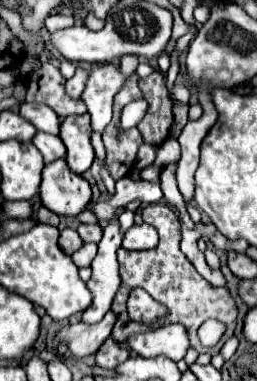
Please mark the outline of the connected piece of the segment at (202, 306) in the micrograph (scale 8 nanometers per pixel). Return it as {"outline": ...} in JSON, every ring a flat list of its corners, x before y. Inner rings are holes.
{"outline":[[159,202,159,204,149,204,143,208,143,220,145,222,151,222,151,226,155,226,155,230,159,232,159,244,157,248,153,250,145,250,145,252,129,252,129,250,123,250,119,248,117,250,117,258,119,258,119,276,121,276,121,288,117,290,115,294,115,300,113,300,113,306,111,310,115,312,117,316,117,322,113,326,113,334,115,340,123,342,129,334,133,332,144,332,148,327,145,324,137,323,129,320,127,316,127,310,125,310,125,302,127,302,127,296,131,292,131,288,143,288,147,290,159,304,163,304,167,308,165,316,161,316,157,323,152,325,163,325,165,322,179,322,187,328,187,334,189,334,189,340,191,340,191,346,197,350,197,352,209,352,211,356,217,354,221,350,221,344,233,336,233,330,235,330,235,318,237,318,237,306,233,302,233,314,231,314,231,296,227,292,227,288,215,288,211,286,197,270,195,266,183,256,183,252,179,250,179,240,181,240,181,232,179,232,179,218,177,214,171,210,171,206,167,206,165,202],[209,318,215,318,219,322,225,324,225,334,221,338,219,344,215,344,213,348,205,348,199,338,197,338,197,328,209,320]]}

